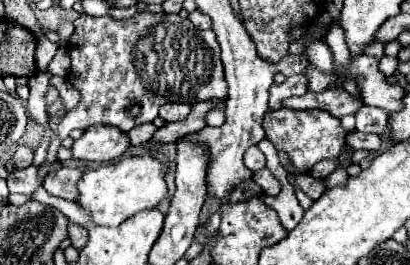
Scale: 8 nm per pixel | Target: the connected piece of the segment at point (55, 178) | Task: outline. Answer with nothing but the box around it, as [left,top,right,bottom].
[44,168,82,202]

